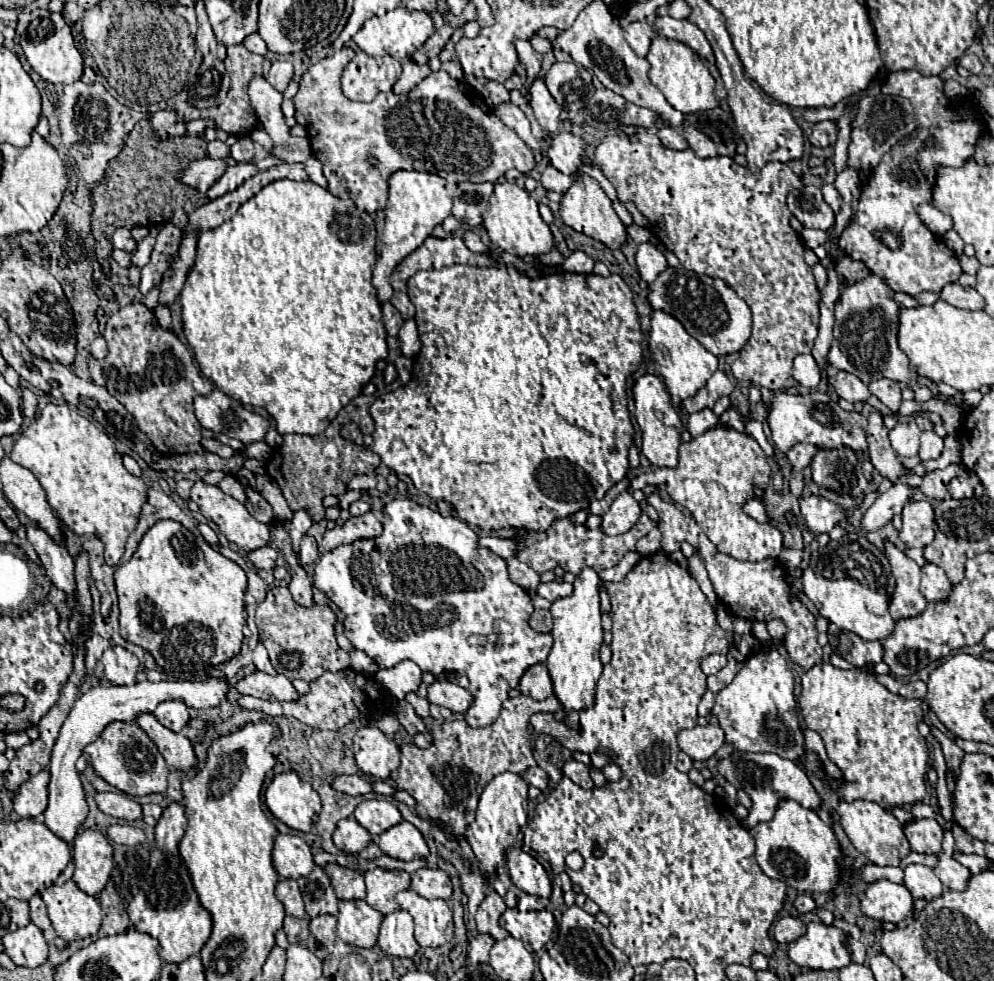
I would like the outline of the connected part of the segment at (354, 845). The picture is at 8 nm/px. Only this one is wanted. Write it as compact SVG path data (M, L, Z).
M347 817L335 825L333 843L339 851L355 855L361 849L365 849L365 845L369 845L369 841L373 841L371 833L367 829L363 829L353 817Z

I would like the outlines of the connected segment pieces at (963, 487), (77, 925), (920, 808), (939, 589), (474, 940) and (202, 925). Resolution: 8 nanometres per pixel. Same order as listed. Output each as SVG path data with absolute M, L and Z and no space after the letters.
M955 477L951 483L949 483L949 493L953 499L970 499L974 496L974 487L969 485L967 481Z
M67 881L61 887L51 885L39 895L45 901L51 925L61 939L81 941L97 935L101 927L99 901L83 893L73 881Z
M917 803L917 805L913 805L911 807L911 815L915 817L915 819L923 819L923 817L933 817L933 819L937 819L941 825L945 823L943 821L943 817L941 817L941 813L937 813L937 811L933 811L929 805L925 805L925 803Z
M927 563L921 575L921 593L927 601L947 601L951 593L951 583L945 575L945 571L933 563Z
M477 935L469 939L469 961L471 963L487 963L489 961L489 949L493 947L495 939L491 935Z
M177 801L169 803L155 825L155 845L151 849L151 863L145 873L141 891L133 897L133 901L127 907L131 923L139 931L149 933L159 941L159 955L165 963L181 963L187 957L197 955L209 939L213 927L209 913L201 909L197 901L197 893L193 889L189 871L185 869L185 863L181 861L181 855L177 851L185 827L187 819L183 813L183 805Z

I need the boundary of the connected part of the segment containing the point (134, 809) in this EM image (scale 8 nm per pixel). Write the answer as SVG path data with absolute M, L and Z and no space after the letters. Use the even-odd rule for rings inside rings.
M95 793L95 803L105 815L113 815L117 819L135 821L143 817L141 805L121 793Z

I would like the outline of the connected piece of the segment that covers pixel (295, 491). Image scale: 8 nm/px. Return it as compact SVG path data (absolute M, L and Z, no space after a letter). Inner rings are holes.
M334 420L327 427L327 431L317 437L283 435L283 445L275 455L275 481L279 483L289 507L293 511L305 507L313 515L313 521L325 519L325 495L342 495L347 491L347 481L351 481L351 477L361 473L373 473L375 467L379 467L381 463L377 453L343 439L339 435L339 429L339 421Z

